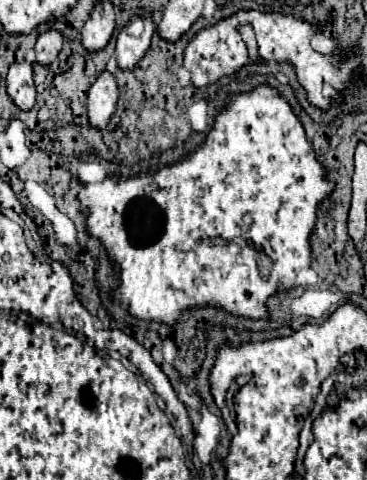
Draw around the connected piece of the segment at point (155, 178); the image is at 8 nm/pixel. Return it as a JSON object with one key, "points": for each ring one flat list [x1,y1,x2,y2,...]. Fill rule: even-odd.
{"points":[[260,85,252,93,240,93,240,95,230,97,228,107,216,117,214,127,206,135,204,145,198,147,192,155,188,155,184,161,180,161,176,165,162,167,154,175,140,173,138,177,126,177,126,179,124,177,106,177,98,185,76,181,76,189,78,189,78,201,88,215,88,221,86,221,88,233,96,235,104,243,110,259,114,263,118,263,118,267,120,267,122,287,118,287,118,291,114,291,114,299,128,313,132,313,140,319,154,319,160,323,174,325,180,321,180,313,184,309,196,307,196,305,208,305,208,303,218,305,230,313,244,315,244,317,254,317,254,319,268,317,268,309,266,309,268,297,280,289,286,291,286,289,294,287,296,273,302,267,310,265,310,229,314,229,314,213,318,209,318,201,322,201,322,197,328,197,330,189,334,189,334,185,330,185,330,181,326,181,326,177,322,177,322,165,318,165,318,159,314,157,314,149,310,149,304,129,302,129,298,117,292,113,290,105,272,87],[216,237,224,239,226,245,214,245,212,239,216,239],[262,251,266,253,266,259,268,259,266,269,262,269]]}

